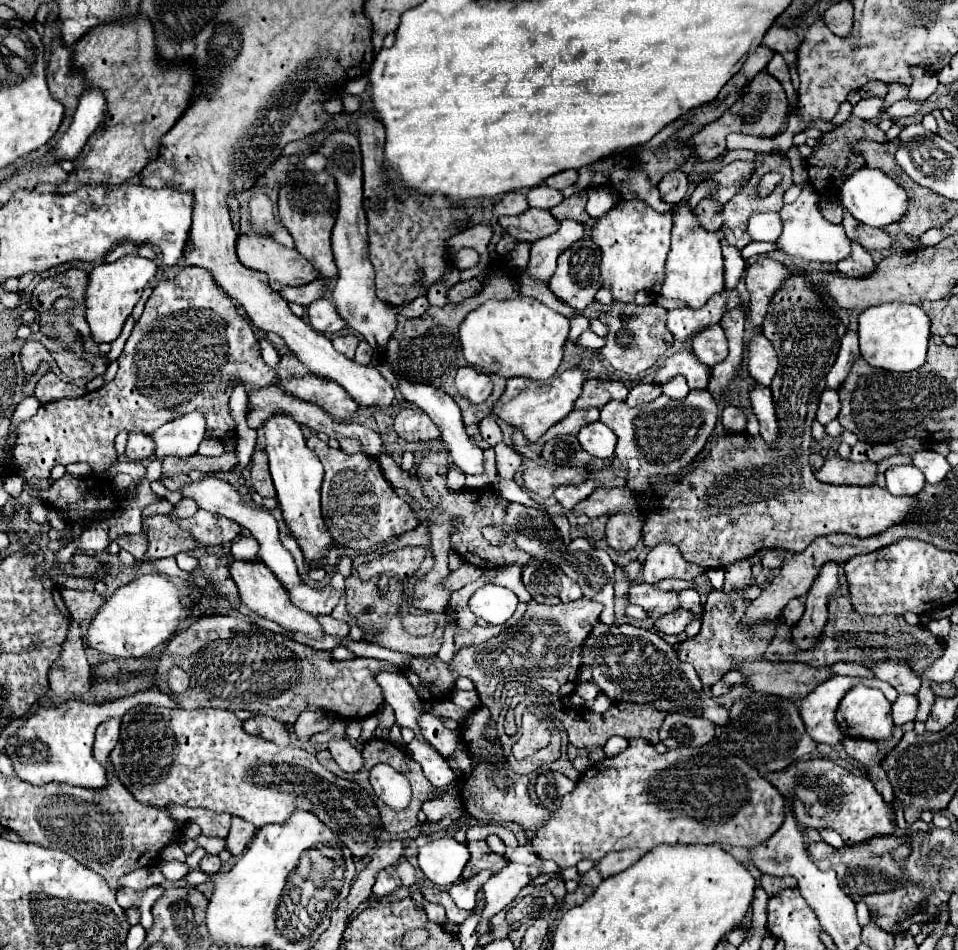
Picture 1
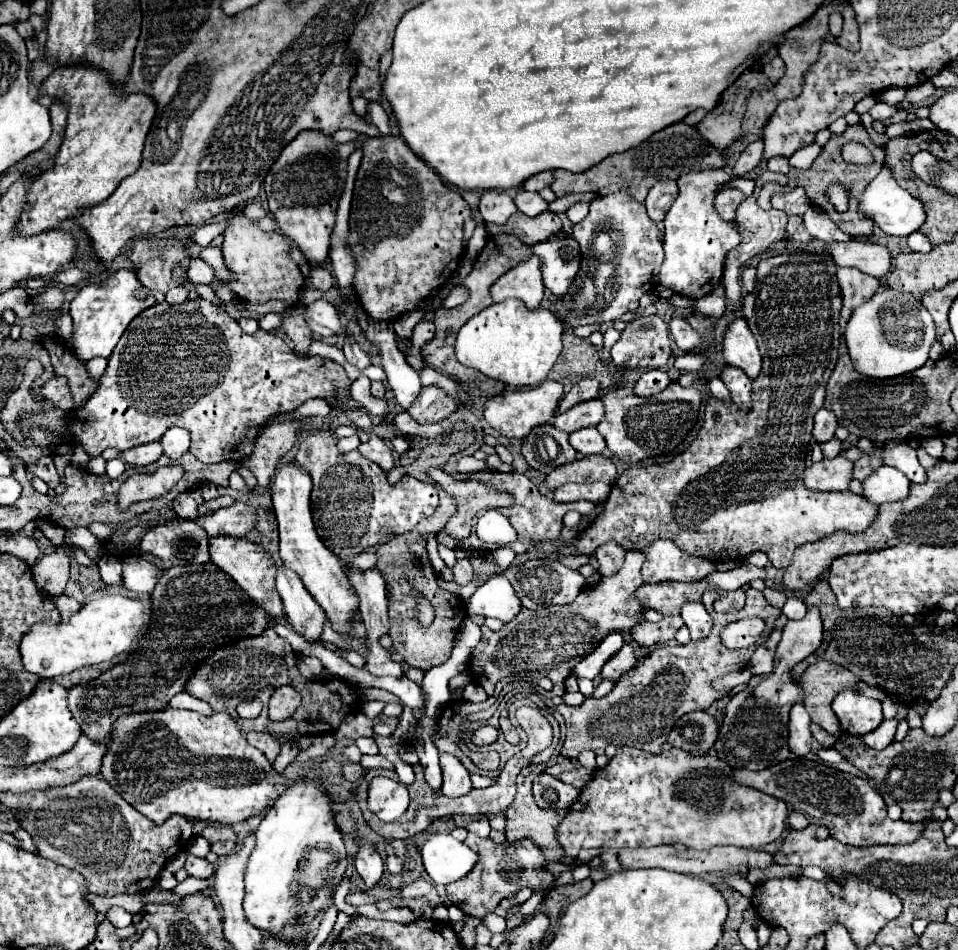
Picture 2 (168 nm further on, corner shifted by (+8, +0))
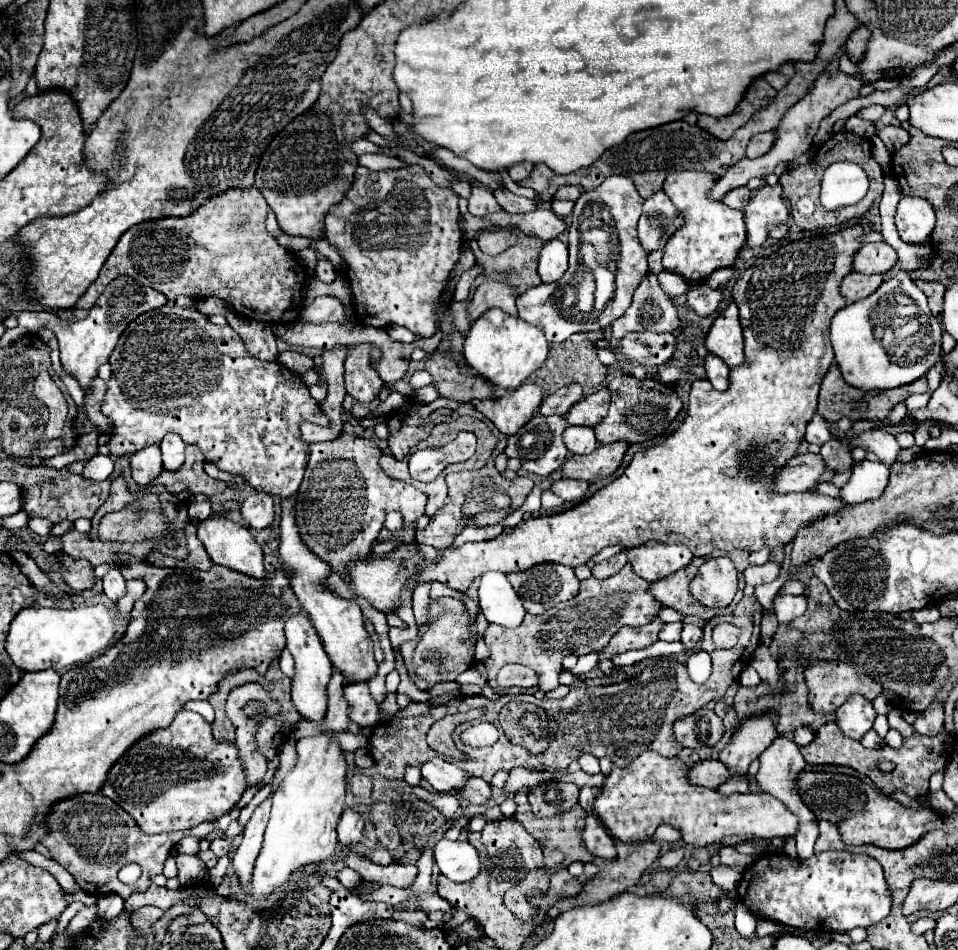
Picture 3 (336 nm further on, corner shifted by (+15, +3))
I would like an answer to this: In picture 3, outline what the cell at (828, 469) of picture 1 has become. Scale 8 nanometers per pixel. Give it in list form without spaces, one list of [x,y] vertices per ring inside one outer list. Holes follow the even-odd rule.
[[[813,453],[797,455],[779,471],[775,479],[775,487],[781,493],[811,491],[819,483],[825,469],[827,465],[821,455],[813,455]]]

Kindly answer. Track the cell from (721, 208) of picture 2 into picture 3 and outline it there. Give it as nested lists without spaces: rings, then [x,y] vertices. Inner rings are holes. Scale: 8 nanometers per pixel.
[[[737,187],[737,189],[731,189],[729,195],[725,195],[721,201],[731,207],[731,209],[743,209],[745,203],[753,197],[753,193],[747,189],[747,187]]]

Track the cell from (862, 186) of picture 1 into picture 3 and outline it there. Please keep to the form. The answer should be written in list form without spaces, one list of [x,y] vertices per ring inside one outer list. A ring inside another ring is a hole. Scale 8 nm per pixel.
[[[901,197],[895,211],[895,227],[905,243],[929,241],[935,227],[933,207],[921,197]]]

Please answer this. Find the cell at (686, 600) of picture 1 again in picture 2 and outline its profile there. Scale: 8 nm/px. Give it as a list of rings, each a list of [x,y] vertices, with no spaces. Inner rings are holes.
[[[688,602],[688,604],[684,604],[680,616],[684,618],[684,624],[688,626],[690,636],[692,636],[694,642],[704,640],[710,634],[710,630],[712,630],[712,616],[706,612],[702,602]]]

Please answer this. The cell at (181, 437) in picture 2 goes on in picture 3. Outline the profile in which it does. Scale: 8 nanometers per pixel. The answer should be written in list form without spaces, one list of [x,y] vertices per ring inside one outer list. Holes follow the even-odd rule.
[[[175,433],[165,435],[165,439],[161,441],[161,453],[163,453],[165,469],[175,471],[175,469],[181,467],[181,463],[185,461],[183,449],[185,449],[185,443],[183,443],[183,439],[179,435],[175,435]]]

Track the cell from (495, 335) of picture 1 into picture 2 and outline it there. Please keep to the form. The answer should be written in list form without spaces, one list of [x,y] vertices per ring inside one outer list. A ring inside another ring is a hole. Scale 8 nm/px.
[[[504,300],[488,306],[460,328],[456,358],[508,386],[536,386],[548,376],[562,352],[562,332],[562,324],[550,310],[528,310],[520,300]]]

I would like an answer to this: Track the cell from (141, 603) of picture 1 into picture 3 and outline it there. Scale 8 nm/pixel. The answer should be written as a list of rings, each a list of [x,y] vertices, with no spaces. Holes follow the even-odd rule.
[[[103,603],[81,605],[75,609],[23,609],[13,619],[5,647],[11,661],[23,671],[53,669],[59,673],[101,655],[101,651],[111,645],[117,627],[119,621]]]

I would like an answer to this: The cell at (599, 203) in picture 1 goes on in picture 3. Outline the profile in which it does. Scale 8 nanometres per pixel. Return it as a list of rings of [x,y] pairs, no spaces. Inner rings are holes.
[[[557,200],[552,201],[553,211],[560,217],[566,217],[570,215],[573,211],[575,203],[567,200]]]

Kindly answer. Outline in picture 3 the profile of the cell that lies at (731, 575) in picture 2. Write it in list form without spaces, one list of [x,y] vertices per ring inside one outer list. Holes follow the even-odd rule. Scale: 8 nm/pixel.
[[[765,563],[765,565],[749,565],[745,571],[743,571],[743,577],[745,577],[745,583],[749,585],[763,585],[763,583],[771,583],[777,575],[779,575],[779,569],[781,565],[779,563]]]

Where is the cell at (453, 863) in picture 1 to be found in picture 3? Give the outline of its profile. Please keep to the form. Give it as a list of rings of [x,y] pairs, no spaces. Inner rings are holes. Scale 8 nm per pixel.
[[[441,839],[435,845],[435,863],[439,871],[451,881],[469,881],[481,869],[479,855],[469,841]]]

